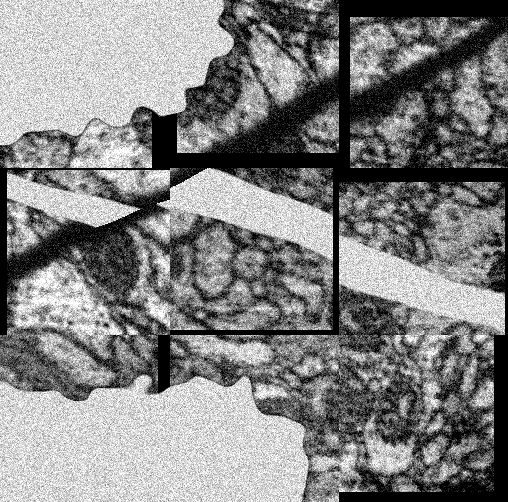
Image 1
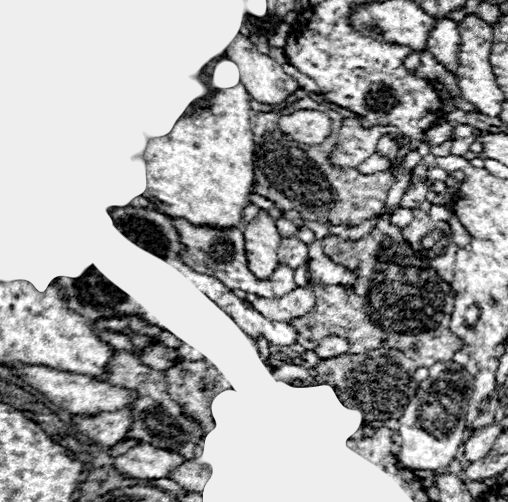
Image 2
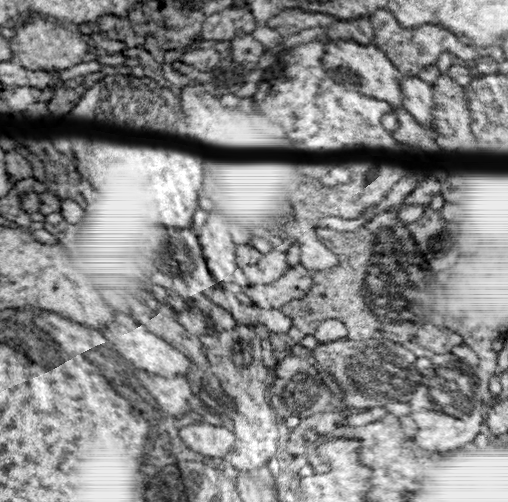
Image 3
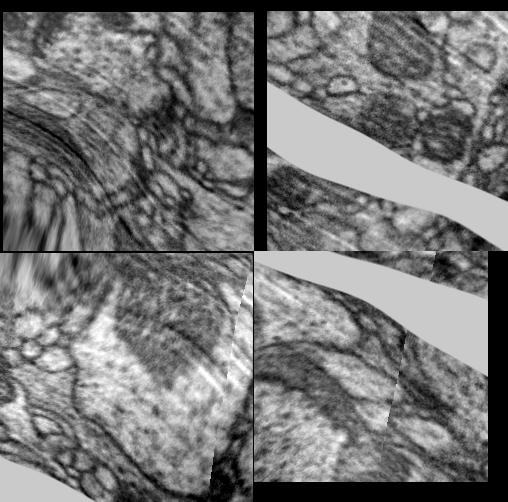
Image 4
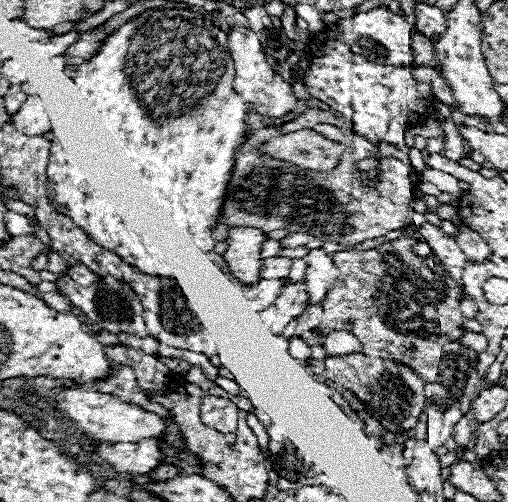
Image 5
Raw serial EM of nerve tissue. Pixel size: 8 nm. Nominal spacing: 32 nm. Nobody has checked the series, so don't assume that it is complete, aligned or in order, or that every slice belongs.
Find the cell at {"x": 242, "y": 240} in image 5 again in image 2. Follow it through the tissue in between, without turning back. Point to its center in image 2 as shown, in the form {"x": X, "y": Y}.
{"x": 262, "y": 242}

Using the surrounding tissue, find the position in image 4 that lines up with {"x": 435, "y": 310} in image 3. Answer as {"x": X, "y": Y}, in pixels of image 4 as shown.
{"x": 435, "y": 68}

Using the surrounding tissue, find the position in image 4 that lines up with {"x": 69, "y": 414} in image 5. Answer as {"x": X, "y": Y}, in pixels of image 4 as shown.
{"x": 333, "y": 373}

